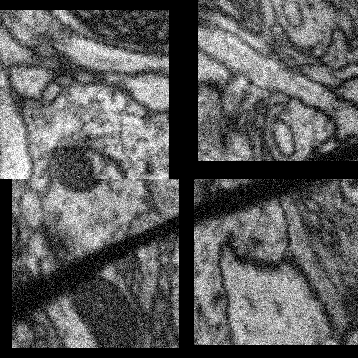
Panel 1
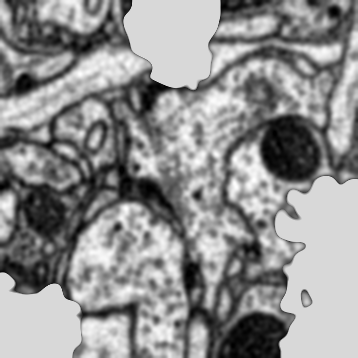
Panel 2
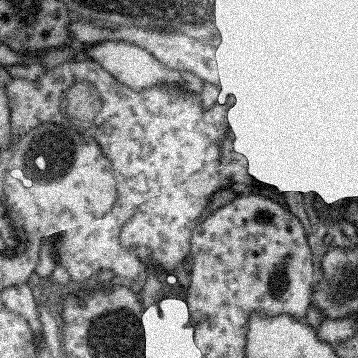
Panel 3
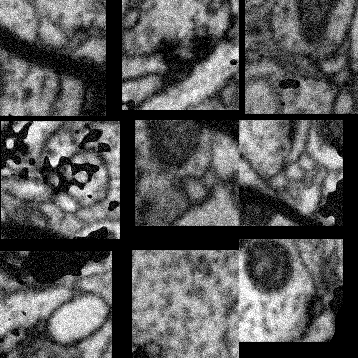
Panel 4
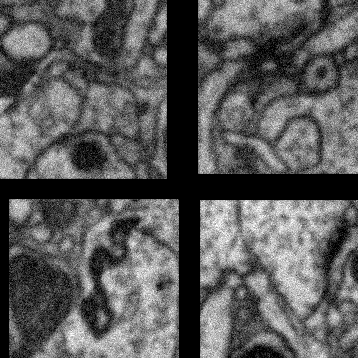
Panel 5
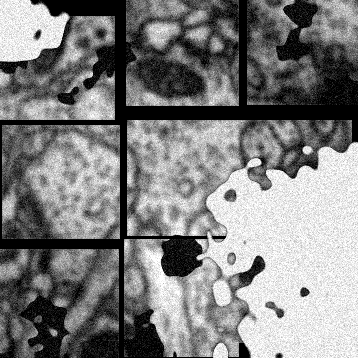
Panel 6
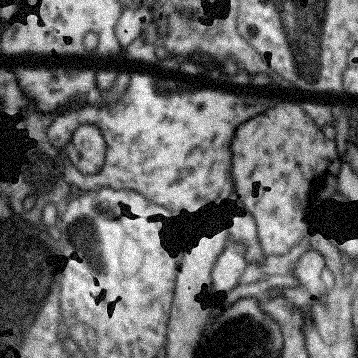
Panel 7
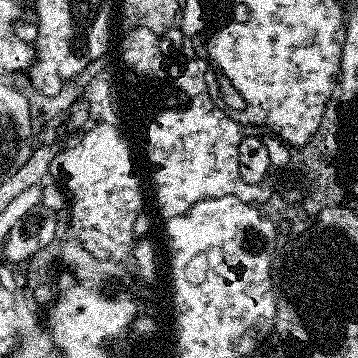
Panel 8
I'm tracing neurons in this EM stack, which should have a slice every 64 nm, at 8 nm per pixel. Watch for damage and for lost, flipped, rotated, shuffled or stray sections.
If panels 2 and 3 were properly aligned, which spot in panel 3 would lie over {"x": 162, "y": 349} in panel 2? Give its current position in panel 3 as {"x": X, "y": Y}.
{"x": 212, "y": 344}

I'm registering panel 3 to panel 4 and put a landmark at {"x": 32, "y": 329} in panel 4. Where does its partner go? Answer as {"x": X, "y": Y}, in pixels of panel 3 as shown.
{"x": 172, "y": 66}

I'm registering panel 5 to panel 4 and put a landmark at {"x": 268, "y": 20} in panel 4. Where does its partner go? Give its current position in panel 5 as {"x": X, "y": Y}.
{"x": 83, "y": 8}

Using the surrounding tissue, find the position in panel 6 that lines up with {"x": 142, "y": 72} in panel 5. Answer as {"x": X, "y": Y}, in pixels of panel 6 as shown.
{"x": 10, "y": 79}

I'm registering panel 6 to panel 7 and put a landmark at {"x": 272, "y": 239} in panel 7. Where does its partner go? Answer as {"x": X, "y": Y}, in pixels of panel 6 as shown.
{"x": 84, "y": 260}

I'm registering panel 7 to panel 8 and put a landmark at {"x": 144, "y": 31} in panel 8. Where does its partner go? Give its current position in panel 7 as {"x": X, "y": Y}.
{"x": 191, "y": 50}

